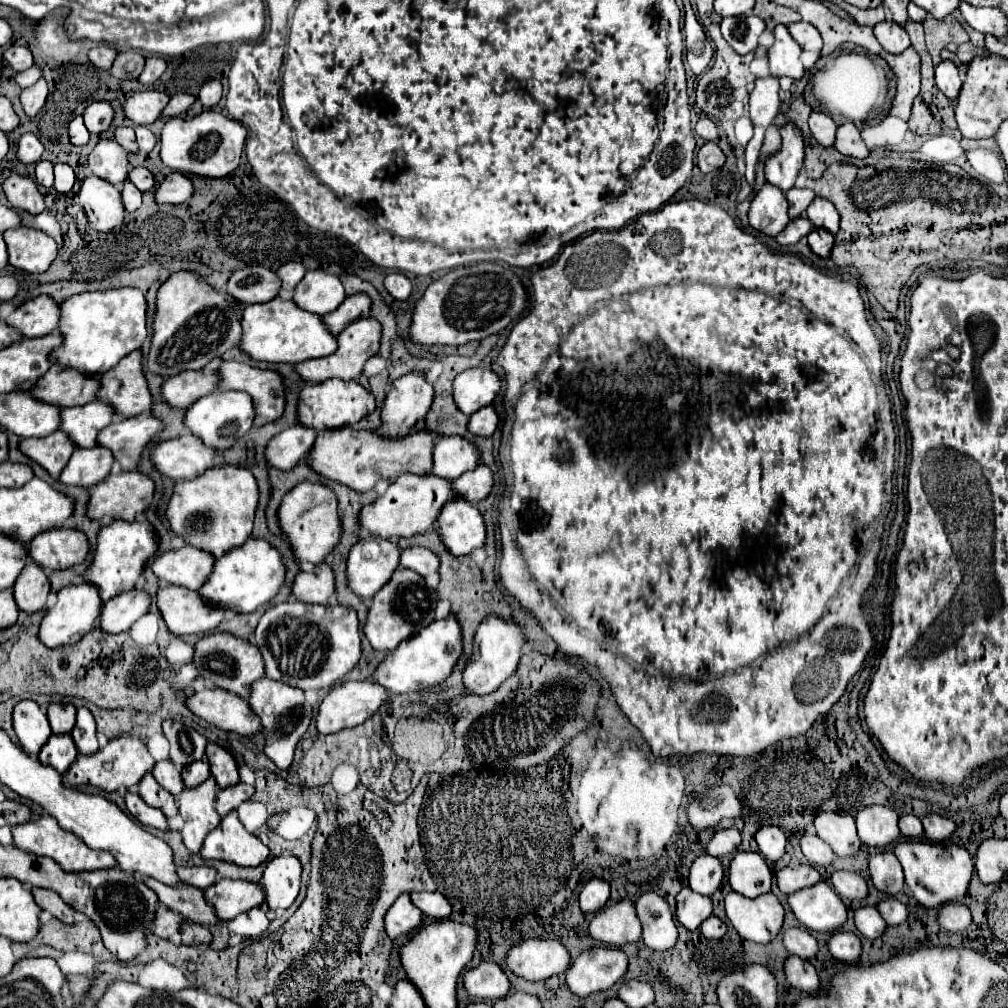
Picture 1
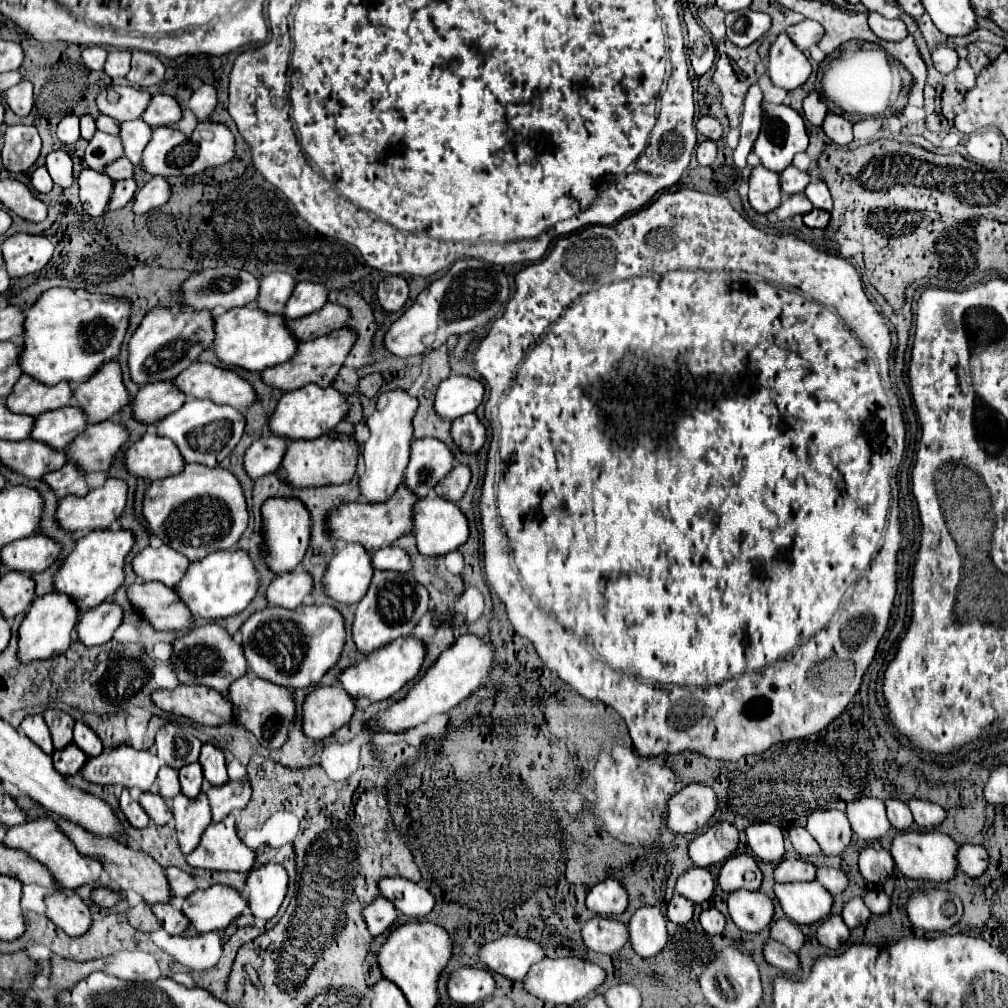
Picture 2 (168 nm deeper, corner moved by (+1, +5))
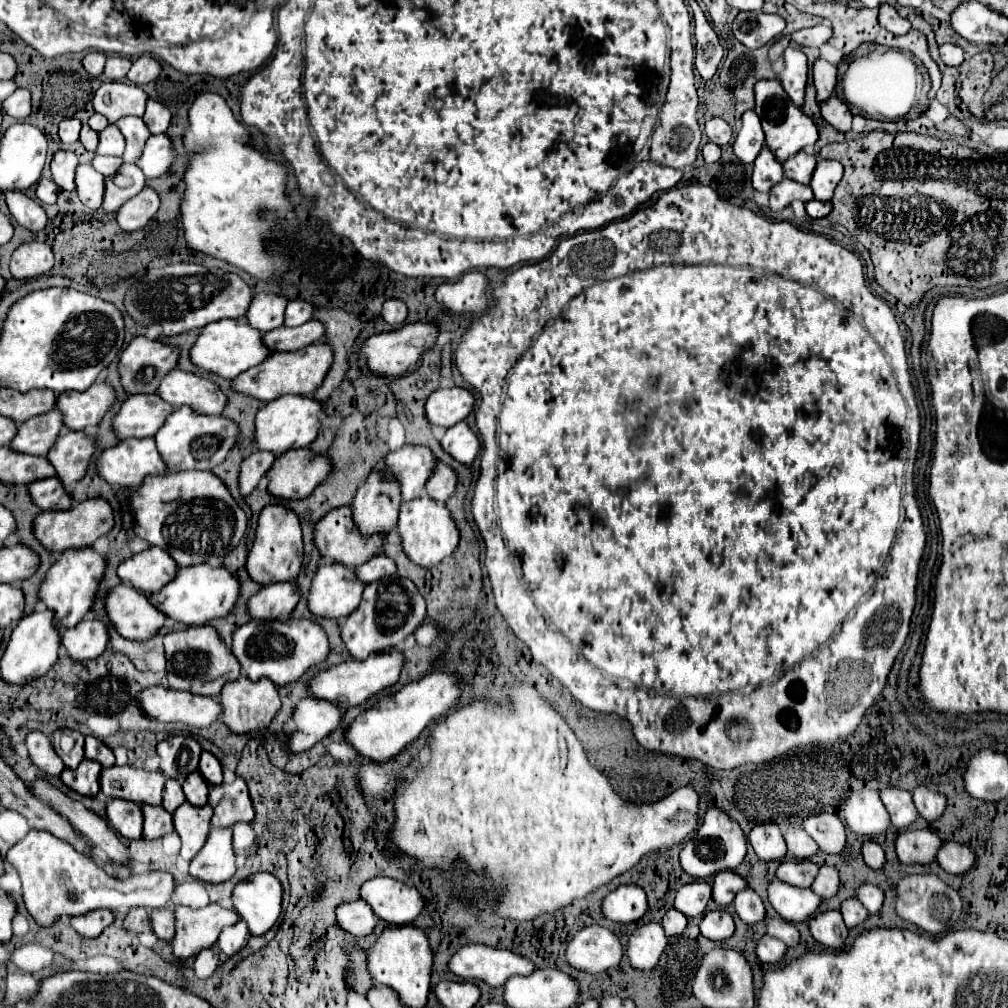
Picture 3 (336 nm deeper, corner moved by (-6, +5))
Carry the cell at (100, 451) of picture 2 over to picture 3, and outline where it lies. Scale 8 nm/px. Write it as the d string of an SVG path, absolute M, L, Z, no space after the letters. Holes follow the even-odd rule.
M66 431L58 437L52 451L48 451L48 459L66 487L72 487L86 475L96 447L98 439L84 431Z

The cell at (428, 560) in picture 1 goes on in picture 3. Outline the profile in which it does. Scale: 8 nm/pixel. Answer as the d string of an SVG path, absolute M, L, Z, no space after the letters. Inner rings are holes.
M386 555L372 557L370 561L356 567L356 577L362 583L372 583L372 581L378 581L378 579L390 577L390 575L396 575L396 563L392 563L392 559L388 559Z

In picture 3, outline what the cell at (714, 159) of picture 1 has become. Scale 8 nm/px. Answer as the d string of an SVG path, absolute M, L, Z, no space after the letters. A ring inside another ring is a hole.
M708 141L708 143L704 145L704 149L702 149L702 155L704 155L704 161L706 161L706 163L716 163L716 161L720 159L720 147L718 147L716 143Z

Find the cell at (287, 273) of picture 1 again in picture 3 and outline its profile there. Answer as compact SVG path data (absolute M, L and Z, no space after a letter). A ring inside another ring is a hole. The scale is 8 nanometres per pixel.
M256 293L250 309L246 313L248 323L262 331L268 333L280 325L284 325L284 307L288 305L288 299L278 293Z

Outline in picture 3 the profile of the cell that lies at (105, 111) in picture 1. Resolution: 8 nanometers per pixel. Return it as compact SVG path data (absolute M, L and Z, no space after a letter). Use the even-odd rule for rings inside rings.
M86 123L82 125L82 131L80 131L80 141L82 145L88 149L88 151L94 151L98 147L98 133L92 131L92 127L88 127Z

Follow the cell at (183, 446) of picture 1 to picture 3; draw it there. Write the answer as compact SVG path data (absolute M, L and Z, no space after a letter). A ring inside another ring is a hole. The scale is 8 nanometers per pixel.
M146 437L146 439L124 439L120 441L116 447L106 449L98 461L98 475L102 479L106 479L110 485L118 485L118 487L130 487L136 489L140 487L140 483L144 481L144 477L148 475L164 475L166 467L164 461L160 459L160 453L156 451L156 441L154 437Z

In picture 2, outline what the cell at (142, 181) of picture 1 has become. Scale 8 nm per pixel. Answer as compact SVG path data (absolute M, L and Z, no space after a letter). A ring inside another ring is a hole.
M121 157L121 159L115 159L113 163L105 165L105 167L103 167L103 173L107 173L113 181L117 181L117 179L127 179L129 175L133 175L133 165L129 163L129 159Z

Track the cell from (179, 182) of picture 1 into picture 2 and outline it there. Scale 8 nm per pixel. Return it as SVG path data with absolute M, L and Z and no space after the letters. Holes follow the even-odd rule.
M153 177L149 183L145 183L141 187L139 193L135 193L133 197L133 213L135 215L143 215L149 209L157 209L163 203L167 203L169 199L169 185L163 177Z

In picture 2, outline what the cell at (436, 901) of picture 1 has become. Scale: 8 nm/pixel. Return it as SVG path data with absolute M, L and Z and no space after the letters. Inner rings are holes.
M383 877L377 881L377 889L381 897L389 899L397 911L407 917L425 917L435 905L435 897L425 887L409 879Z

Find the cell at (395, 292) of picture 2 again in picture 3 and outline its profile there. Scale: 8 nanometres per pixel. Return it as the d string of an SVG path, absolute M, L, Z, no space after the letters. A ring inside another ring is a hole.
M386 299L382 307L382 317L388 323L404 323L406 319L406 303L402 299Z

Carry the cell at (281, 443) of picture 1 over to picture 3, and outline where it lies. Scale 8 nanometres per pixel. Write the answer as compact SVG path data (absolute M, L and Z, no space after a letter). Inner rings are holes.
M254 451L252 455L248 455L248 459L242 461L240 493L244 497L258 487L260 479L268 473L268 467L272 467L274 461L276 461L276 455L270 455L270 451Z

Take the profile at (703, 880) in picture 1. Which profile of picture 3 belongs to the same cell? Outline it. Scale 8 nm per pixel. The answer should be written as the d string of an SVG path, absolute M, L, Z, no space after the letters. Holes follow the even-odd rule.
M692 881L680 887L676 893L674 907L682 911L688 917L702 915L706 909L706 903L712 899L712 887L706 881Z

